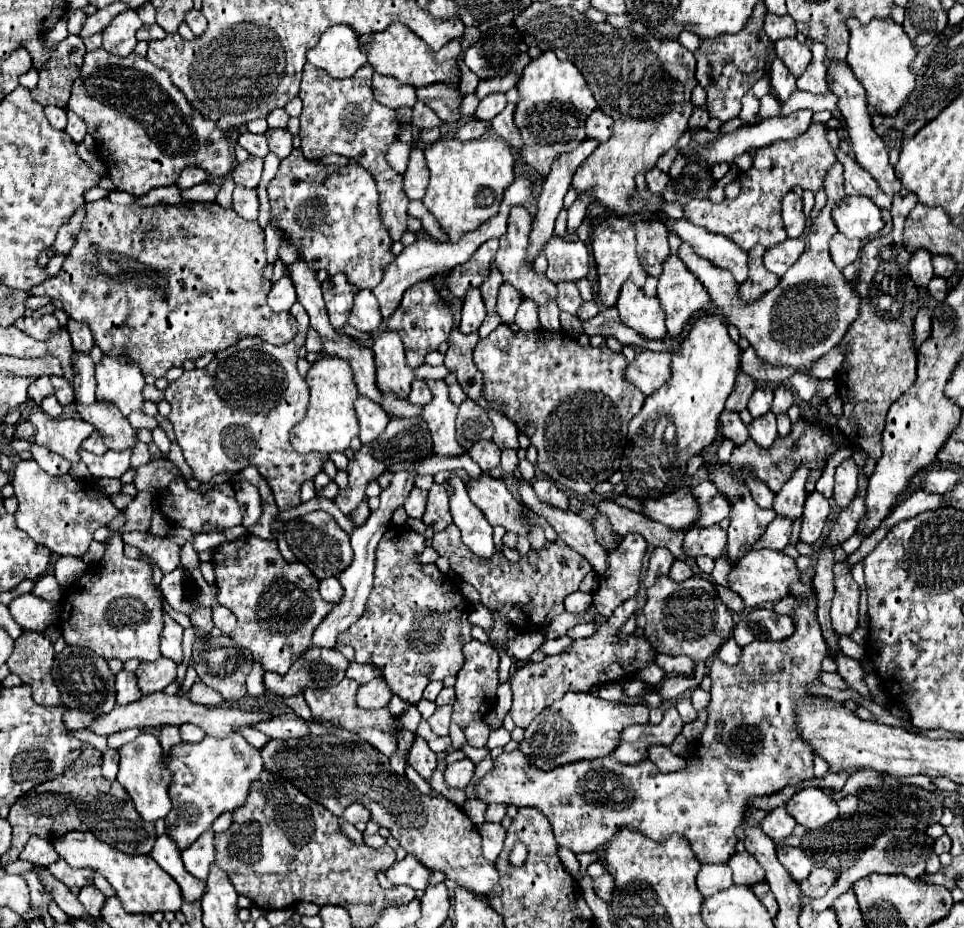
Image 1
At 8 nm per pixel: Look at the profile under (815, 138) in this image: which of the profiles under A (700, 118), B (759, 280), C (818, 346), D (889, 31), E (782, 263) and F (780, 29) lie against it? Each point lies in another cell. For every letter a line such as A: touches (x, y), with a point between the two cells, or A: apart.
A: apart
B: touches (757, 245)
C: touches (826, 174)
D: apart
E: touches (776, 244)
F: apart

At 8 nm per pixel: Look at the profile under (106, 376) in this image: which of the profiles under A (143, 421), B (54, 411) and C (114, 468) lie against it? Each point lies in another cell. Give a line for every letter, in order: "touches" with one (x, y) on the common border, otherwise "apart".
A: touches (134, 412)
B: apart
C: apart

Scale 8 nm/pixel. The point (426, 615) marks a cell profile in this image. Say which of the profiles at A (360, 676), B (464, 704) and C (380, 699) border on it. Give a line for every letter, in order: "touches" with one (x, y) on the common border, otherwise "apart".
A: touches (371, 664)
B: touches (462, 655)
C: touches (388, 685)

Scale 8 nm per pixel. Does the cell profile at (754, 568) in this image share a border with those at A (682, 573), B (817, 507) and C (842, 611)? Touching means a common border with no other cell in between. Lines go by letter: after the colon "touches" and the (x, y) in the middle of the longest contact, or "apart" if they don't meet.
A: apart
B: apart
C: apart

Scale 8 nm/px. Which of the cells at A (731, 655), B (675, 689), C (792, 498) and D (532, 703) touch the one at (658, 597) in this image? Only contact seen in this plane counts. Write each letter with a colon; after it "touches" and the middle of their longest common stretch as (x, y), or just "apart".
A: touches (721, 645)
B: touches (700, 661)
C: apart
D: touches (650, 644)

